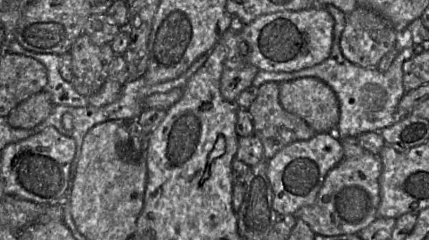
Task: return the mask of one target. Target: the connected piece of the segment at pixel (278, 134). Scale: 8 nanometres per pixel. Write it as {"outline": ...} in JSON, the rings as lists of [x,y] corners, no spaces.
{"outline":[[[266,82],[258,87],[254,101],[247,109],[253,124],[253,135],[257,136],[263,145],[264,159],[269,160],[279,150],[288,144],[312,138],[316,132],[303,119],[286,111],[279,101],[279,84]]]}

